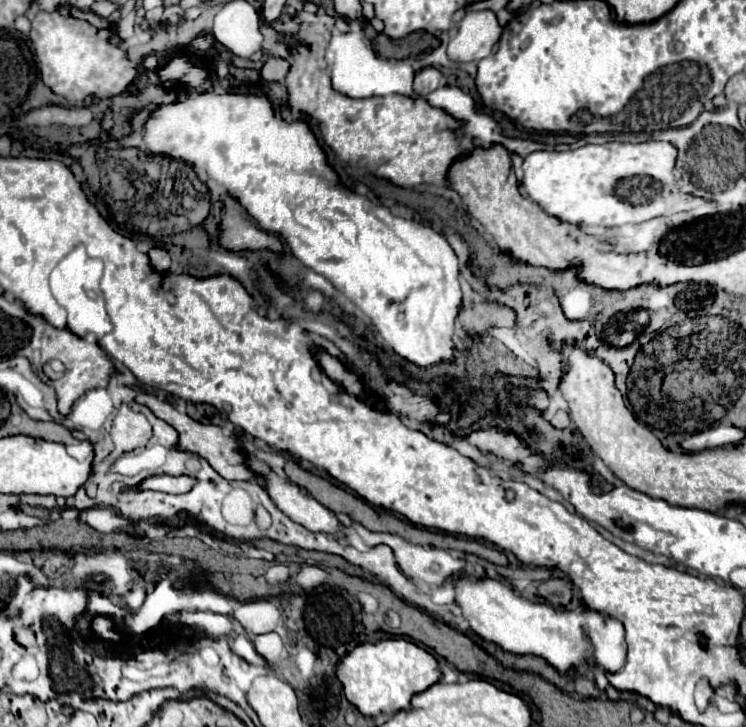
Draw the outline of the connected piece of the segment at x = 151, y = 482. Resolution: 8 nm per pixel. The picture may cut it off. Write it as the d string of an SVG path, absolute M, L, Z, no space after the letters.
M155 475L149 477L141 483L143 489L153 489L153 491L163 491L163 493L185 493L195 485L195 479L191 477L169 477L169 475Z

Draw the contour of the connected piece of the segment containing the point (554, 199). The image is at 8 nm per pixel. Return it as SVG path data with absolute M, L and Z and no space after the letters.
M645 141L645 143L603 143L603 145L583 145L567 151L537 151L523 161L521 185L527 195L541 205L549 215L559 217L567 223L577 223L583 227L613 227L625 223L641 223L655 217L667 217L691 207L691 201L705 201L683 193L677 187L673 169L677 163L679 149L669 141Z

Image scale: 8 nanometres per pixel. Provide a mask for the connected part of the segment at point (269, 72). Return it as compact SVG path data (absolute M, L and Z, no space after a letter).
M269 57L261 69L261 77L265 81L283 81L291 69L291 63L281 57Z

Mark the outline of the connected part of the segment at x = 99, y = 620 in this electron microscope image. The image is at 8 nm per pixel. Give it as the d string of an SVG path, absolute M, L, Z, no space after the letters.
M95 617L93 619L93 631L95 631L95 635L99 635L103 639L109 639L109 641L119 641L121 639L121 635L115 633L113 621L109 617Z

